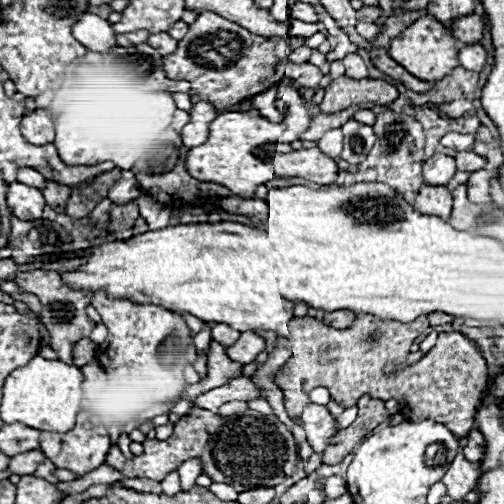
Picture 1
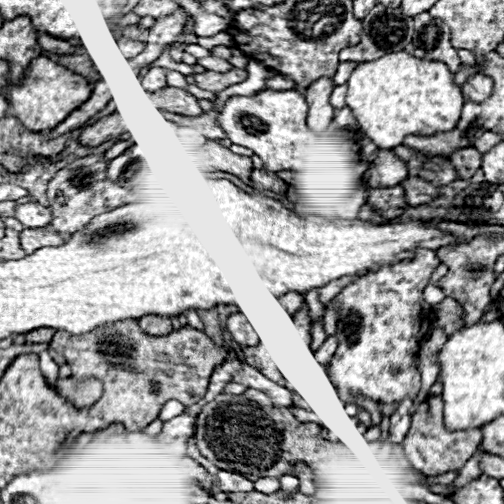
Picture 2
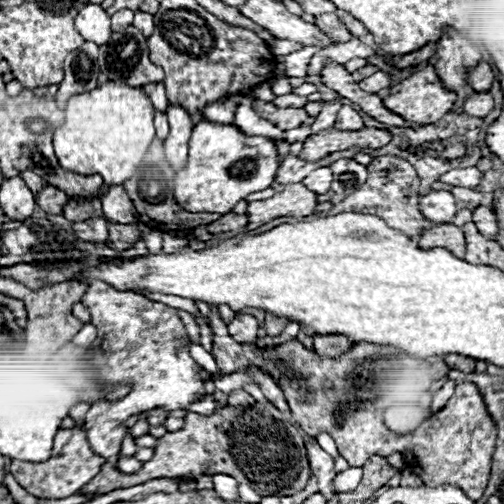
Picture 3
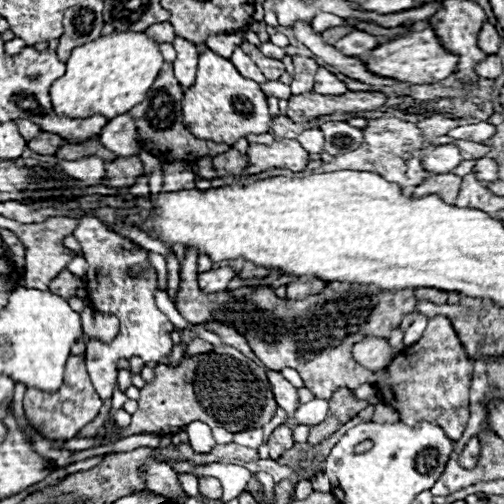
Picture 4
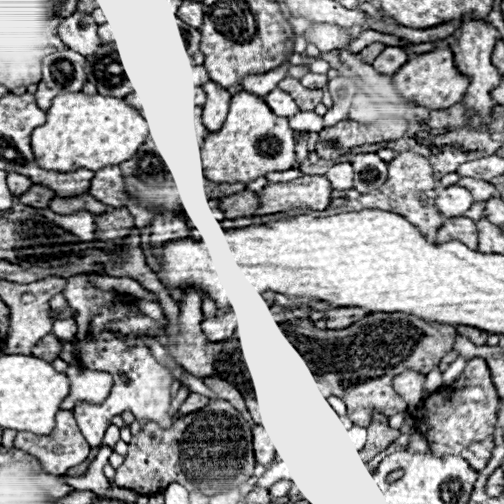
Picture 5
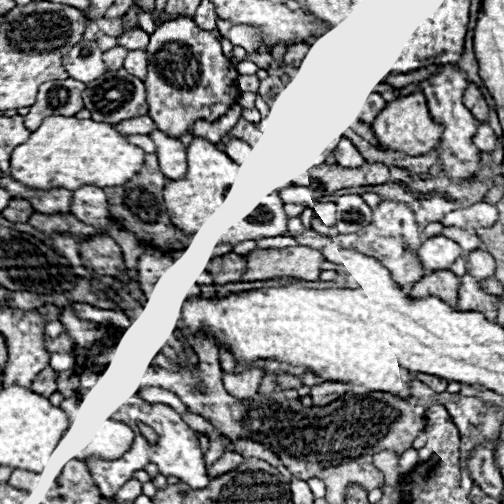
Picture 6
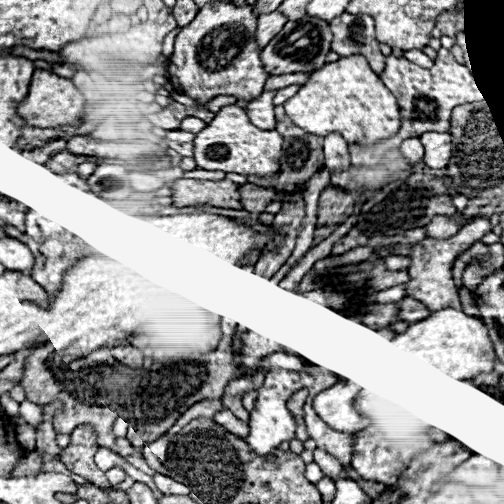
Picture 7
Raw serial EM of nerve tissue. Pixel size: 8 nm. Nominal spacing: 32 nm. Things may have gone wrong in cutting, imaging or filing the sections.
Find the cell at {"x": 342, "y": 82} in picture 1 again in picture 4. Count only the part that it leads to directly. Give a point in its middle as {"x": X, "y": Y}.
{"x": 305, "y": 107}

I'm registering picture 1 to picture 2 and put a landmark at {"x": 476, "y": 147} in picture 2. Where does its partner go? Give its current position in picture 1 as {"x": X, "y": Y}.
{"x": 47, "y": 186}

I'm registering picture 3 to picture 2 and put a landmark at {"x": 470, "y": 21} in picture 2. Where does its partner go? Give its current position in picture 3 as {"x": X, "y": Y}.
{"x": 44, "y": 55}

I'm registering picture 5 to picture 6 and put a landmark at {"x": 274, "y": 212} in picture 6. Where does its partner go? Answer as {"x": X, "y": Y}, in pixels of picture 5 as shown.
{"x": 282, "y": 144}

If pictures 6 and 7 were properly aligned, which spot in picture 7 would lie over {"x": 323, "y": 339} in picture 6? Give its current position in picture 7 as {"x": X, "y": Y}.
{"x": 130, "y": 303}

